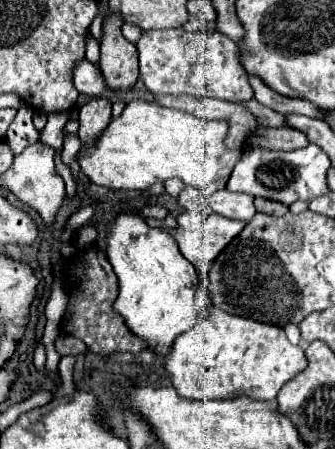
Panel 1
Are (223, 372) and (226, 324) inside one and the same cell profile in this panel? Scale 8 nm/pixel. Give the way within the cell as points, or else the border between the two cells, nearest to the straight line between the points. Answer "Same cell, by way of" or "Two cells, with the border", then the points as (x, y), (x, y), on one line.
Same cell, by way of (229, 347)

